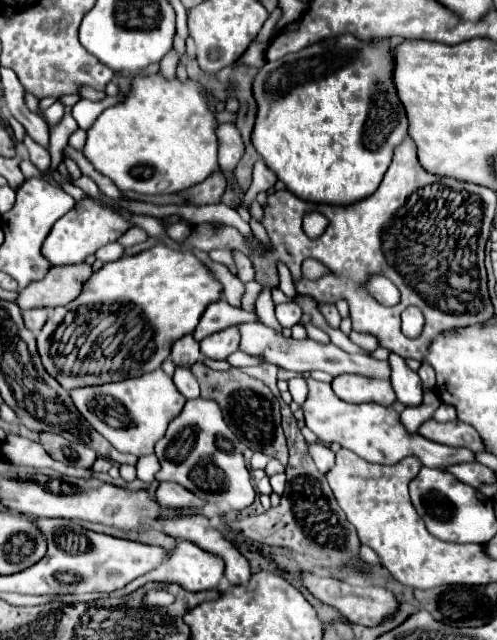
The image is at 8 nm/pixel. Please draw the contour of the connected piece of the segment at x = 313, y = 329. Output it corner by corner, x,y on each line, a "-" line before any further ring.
308,321
308,323
304,323
304,329
306,329
306,333
308,333
308,337
310,337
310,339
320,341
320,343
326,343
326,341
330,343
330,337
328,337
322,329
318,329
314,323
310,323
310,321

